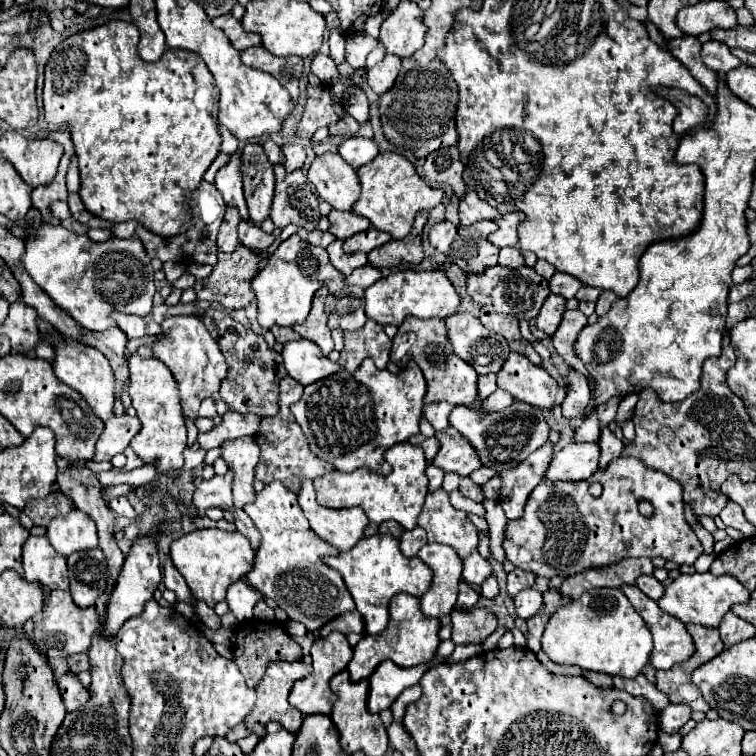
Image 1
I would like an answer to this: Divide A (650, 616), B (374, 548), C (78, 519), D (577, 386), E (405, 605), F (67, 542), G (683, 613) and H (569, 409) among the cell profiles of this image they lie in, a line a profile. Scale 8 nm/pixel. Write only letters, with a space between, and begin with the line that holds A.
A
B
C F
D H
E
G

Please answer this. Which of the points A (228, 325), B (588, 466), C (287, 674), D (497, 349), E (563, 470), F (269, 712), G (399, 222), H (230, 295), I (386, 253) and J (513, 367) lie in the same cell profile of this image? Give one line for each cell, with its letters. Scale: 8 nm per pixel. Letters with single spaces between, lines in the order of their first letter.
A
B E
C F
D
G
H
I
J

